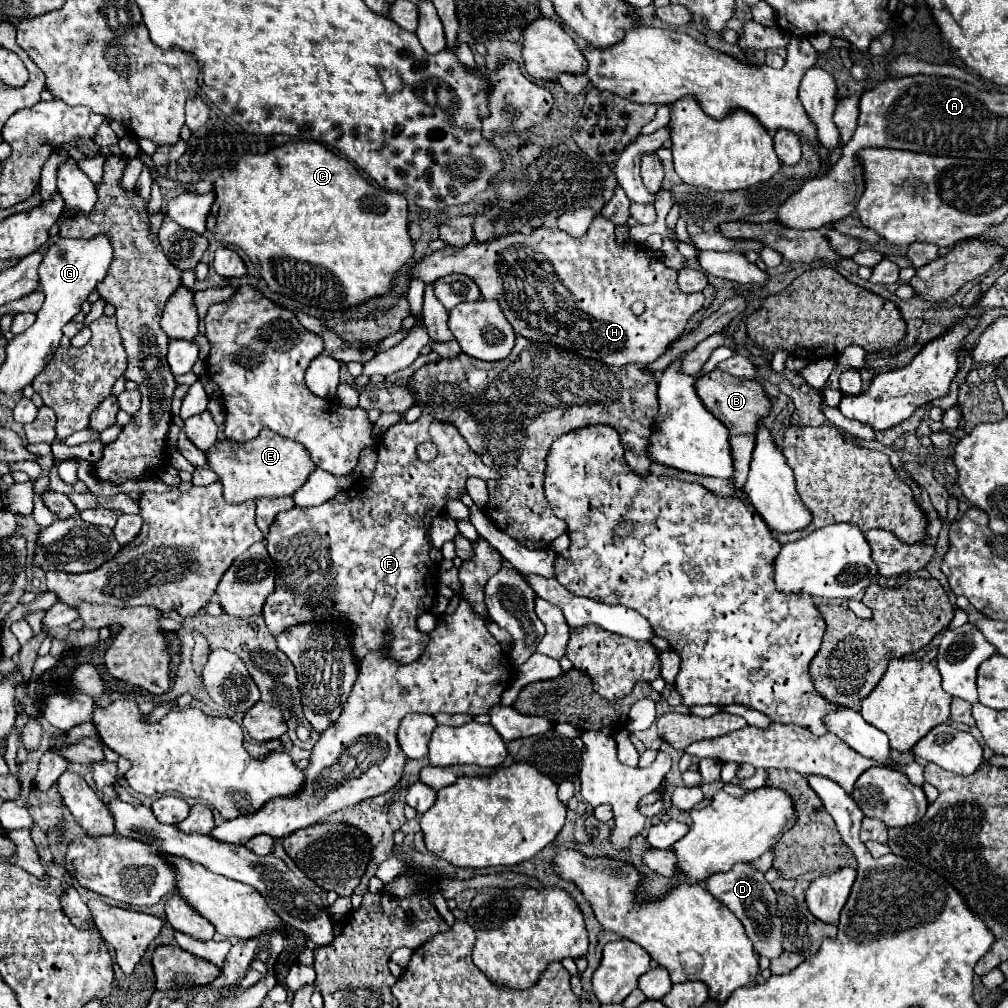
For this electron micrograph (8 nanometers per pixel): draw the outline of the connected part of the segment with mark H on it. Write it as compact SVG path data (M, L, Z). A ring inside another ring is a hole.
M600 214L594 216L582 238L574 238L558 228L540 226L528 236L514 232L490 242L472 240L462 248L446 246L412 266L412 276L422 278L424 282L434 282L452 272L470 276L480 286L486 300L498 300L504 308L504 316L514 326L516 336L568 348L580 356L602 360L608 366L624 366L630 362L642 366L652 364L666 352L670 342L682 336L688 318L704 304L702 292L686 294L678 288L678 272L668 268L654 250L648 250L642 244L618 244L614 224ZM634 300L644 302L646 312L642 316L632 314L630 306Z

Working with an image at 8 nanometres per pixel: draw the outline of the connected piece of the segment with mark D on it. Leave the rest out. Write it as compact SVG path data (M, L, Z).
M738 862L728 872L712 874L706 880L706 888L716 900L726 904L738 916L738 920L746 928L746 936L750 938L754 950L760 956L766 956L772 960L782 954L782 946L780 946L782 926L780 926L780 918L776 914L776 894L772 890L772 886L766 882L762 872L758 872L750 862Z

